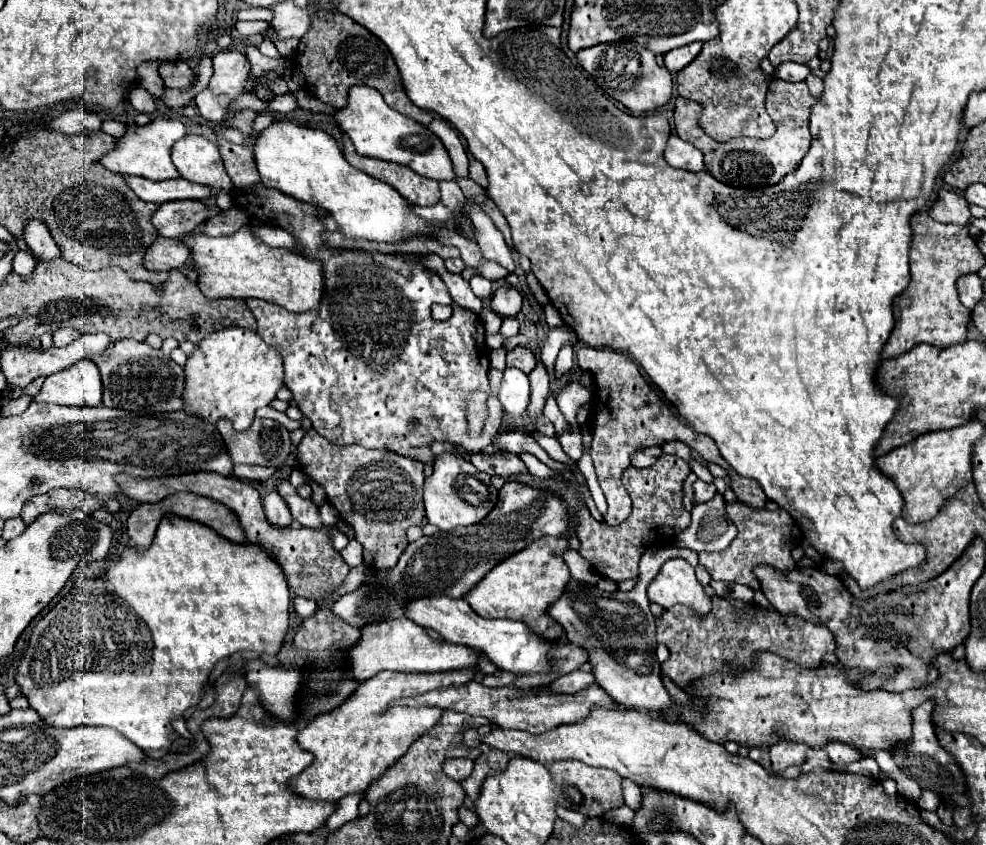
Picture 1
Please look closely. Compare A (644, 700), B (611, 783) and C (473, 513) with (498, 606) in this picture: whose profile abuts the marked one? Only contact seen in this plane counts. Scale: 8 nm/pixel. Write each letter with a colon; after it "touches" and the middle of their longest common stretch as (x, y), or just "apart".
A: touches (555, 601)
B: apart
C: apart

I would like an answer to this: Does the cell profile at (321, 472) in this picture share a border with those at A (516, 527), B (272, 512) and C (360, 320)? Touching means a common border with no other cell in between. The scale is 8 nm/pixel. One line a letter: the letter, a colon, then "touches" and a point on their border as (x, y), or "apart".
A: touches (396, 562)
B: apart
C: touches (365, 447)

